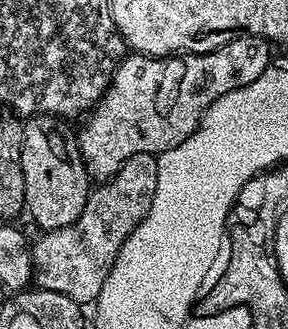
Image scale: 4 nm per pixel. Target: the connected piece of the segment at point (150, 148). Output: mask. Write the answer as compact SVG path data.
M245 35L231 36L220 47L207 53L184 53L172 57L146 57L143 53L131 52L123 57L110 76L110 85L106 94L97 105L89 110L82 129L77 130L78 146L84 159L86 173L95 182L105 183L124 167L132 155L153 153L155 155L168 151L172 147L180 147L188 135L196 131L202 114L220 95L228 95L228 91L236 91L236 87L244 87L252 83L252 79L260 79L264 67L272 60L271 42L262 37Z

